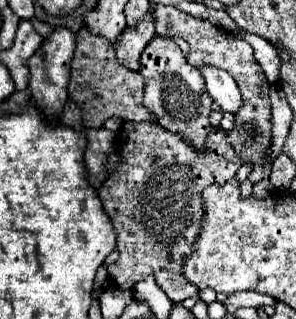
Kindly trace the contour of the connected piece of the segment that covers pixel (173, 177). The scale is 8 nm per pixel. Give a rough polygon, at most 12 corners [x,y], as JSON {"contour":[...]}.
{"contour":[[123,123],[99,197],[117,233],[109,277],[153,275],[197,297],[179,267],[207,183],[241,167],[227,131],[207,151],[155,123]]}

